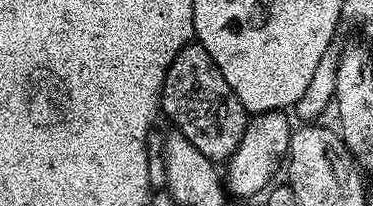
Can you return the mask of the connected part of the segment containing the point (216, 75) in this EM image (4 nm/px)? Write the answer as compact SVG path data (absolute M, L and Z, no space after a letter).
M198 42L188 43L176 55L174 62L170 62L170 70L166 70L166 78L160 91L160 112L168 115L174 124L172 126L213 162L226 162L232 157L238 142L242 142L242 134L250 119L250 114L244 109L242 102L233 96L226 78L222 78L222 70L218 70L214 58L210 58L210 54Z

